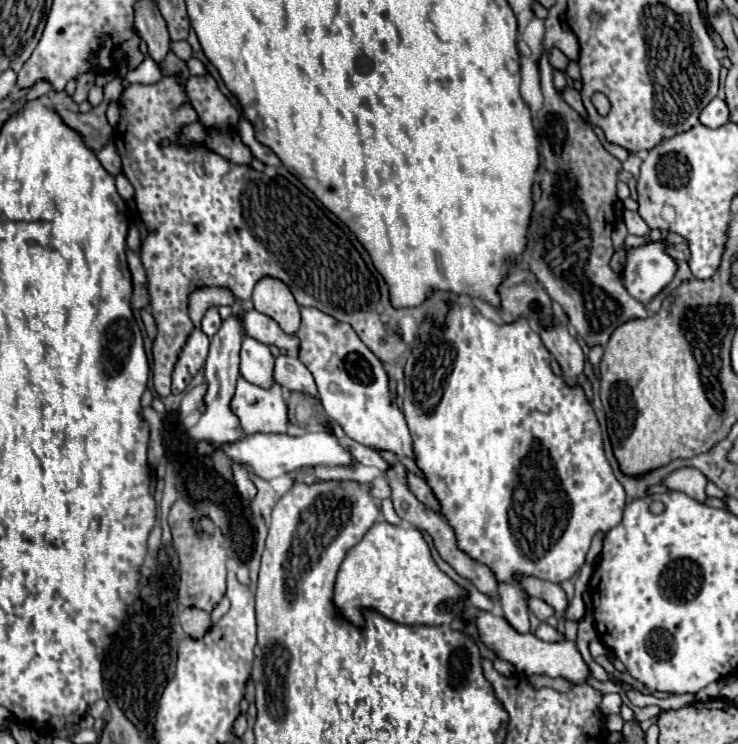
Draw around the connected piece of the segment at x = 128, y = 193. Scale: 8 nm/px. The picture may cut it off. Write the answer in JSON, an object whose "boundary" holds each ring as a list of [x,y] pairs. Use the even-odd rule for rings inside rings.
{"boundary":[[[120,173],[115,177],[115,183],[116,183],[116,188],[117,188],[119,195],[125,201],[129,201],[133,198],[134,188],[129,183],[129,181],[127,180],[127,178],[124,176],[123,173]]]}

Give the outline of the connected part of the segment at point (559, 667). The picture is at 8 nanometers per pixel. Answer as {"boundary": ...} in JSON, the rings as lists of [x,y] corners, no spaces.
{"boundary":[[[479,612],[475,622],[477,622],[477,628],[481,632],[481,640],[489,648],[493,648],[499,654],[499,658],[511,662],[517,668],[517,672],[523,676],[533,676],[533,674],[547,674],[553,678],[561,676],[561,678],[571,680],[573,684],[583,684],[585,678],[589,676],[587,664],[583,662],[581,654],[577,652],[575,642],[563,640],[563,642],[549,644],[549,642],[539,640],[533,634],[519,634],[505,622],[505,618],[497,618],[491,612]]]}

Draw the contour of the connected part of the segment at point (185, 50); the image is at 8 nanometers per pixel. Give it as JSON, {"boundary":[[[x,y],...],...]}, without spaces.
{"boundary":[[[186,40],[171,41],[171,50],[176,56],[184,61],[188,60],[192,56],[192,49]]]}

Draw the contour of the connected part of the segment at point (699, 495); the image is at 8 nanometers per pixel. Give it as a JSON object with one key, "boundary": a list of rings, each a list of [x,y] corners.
{"boundary":[[[683,466],[675,472],[671,472],[665,480],[663,480],[663,486],[667,486],[669,490],[677,490],[677,492],[683,492],[699,502],[705,502],[705,486],[707,486],[707,476],[693,468],[693,466]]]}

